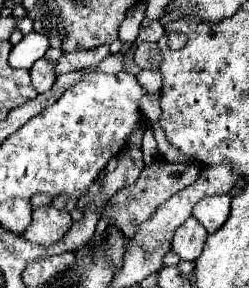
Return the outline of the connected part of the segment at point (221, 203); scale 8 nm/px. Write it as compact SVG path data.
M220 194L220 196L206 196L202 198L202 202L198 202L194 206L194 216L200 220L200 224L210 232L210 230L218 230L218 226L222 226L222 222L228 218L230 212L230 194Z

